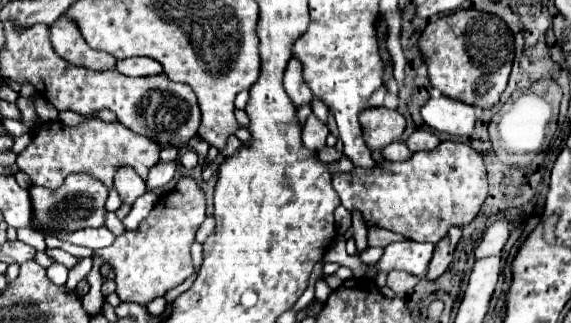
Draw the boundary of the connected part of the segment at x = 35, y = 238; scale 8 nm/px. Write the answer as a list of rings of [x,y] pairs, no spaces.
[[[30,227],[17,229],[17,238],[18,240],[34,247],[36,252],[45,252],[47,249],[45,237]]]

